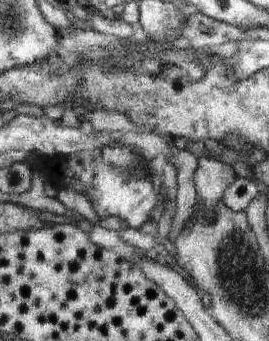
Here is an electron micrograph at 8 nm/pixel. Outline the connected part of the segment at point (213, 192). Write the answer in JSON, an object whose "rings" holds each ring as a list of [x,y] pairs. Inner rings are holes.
{"rings":[[[206,156],[196,158],[193,185],[197,199],[204,205],[205,217],[212,217],[212,209],[220,200],[224,189],[235,179],[232,167]]]}

